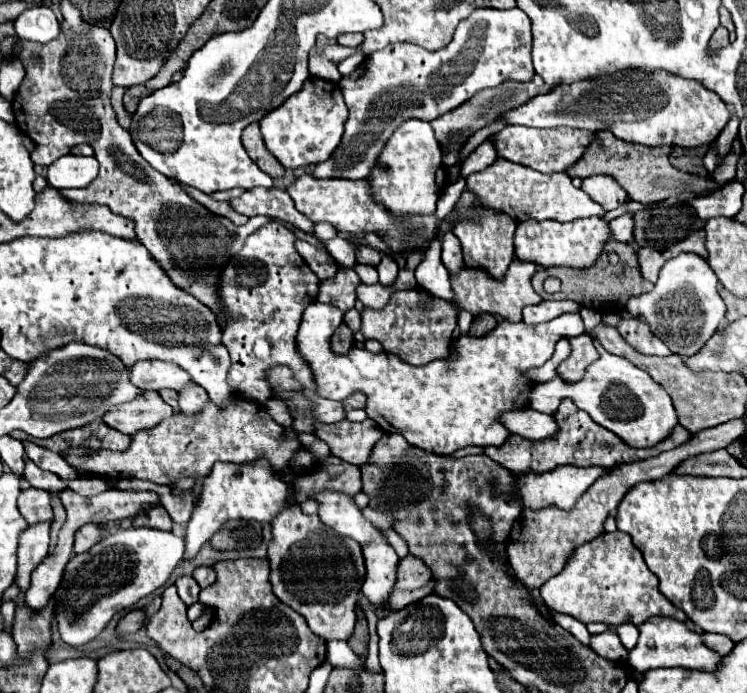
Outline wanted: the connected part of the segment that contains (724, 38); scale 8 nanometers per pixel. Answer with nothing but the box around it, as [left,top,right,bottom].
[711,26,729,48]

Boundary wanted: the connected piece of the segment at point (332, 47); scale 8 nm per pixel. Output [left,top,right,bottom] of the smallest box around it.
[308,44,359,83]

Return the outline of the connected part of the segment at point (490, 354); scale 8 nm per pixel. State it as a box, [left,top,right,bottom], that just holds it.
[297,302,585,454]

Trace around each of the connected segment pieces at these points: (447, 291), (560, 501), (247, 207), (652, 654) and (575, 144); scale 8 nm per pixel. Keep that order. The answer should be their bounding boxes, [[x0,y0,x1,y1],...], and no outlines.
[[415,233,453,300],[517,466,609,510],[231,188,313,234],[629,616,721,672],[495,126,593,174]]

